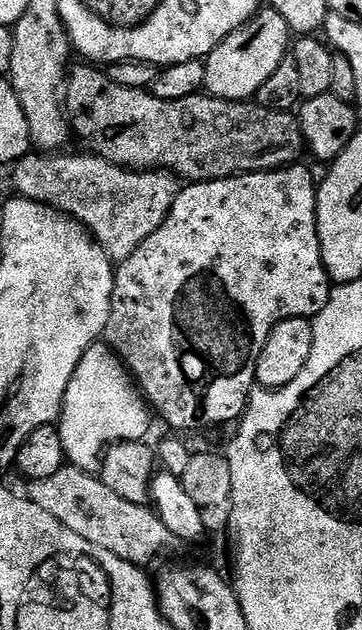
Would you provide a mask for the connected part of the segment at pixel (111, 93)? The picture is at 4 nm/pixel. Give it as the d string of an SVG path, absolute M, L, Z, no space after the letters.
M89 63L74 64L63 85L63 108L72 132L86 141L88 148L112 165L138 171L164 171L185 183L218 181L239 173L264 173L284 169L296 162L306 148L300 120L293 113L267 111L262 105L244 101L224 101L204 92L187 99L159 99L151 91L132 89L112 81L100 68Z

